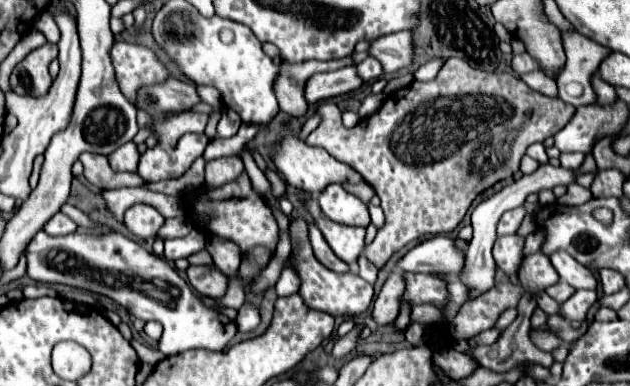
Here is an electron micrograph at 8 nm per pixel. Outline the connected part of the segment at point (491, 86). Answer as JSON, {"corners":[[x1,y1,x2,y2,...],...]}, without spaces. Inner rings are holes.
{"corners":[[447,59,433,81,413,81,409,87,395,91,375,115,361,119,353,129,343,127,339,107,333,101,322,102,317,111,323,115,323,121,305,141,313,147,323,147,337,161,359,171,381,199,385,225,365,248,367,259,377,269,381,269,391,255,403,249,409,241,451,233,479,193,517,173,527,147,553,137,571,117,571,105,563,103,559,97,549,99,511,73,499,75,473,69,463,59]]}

